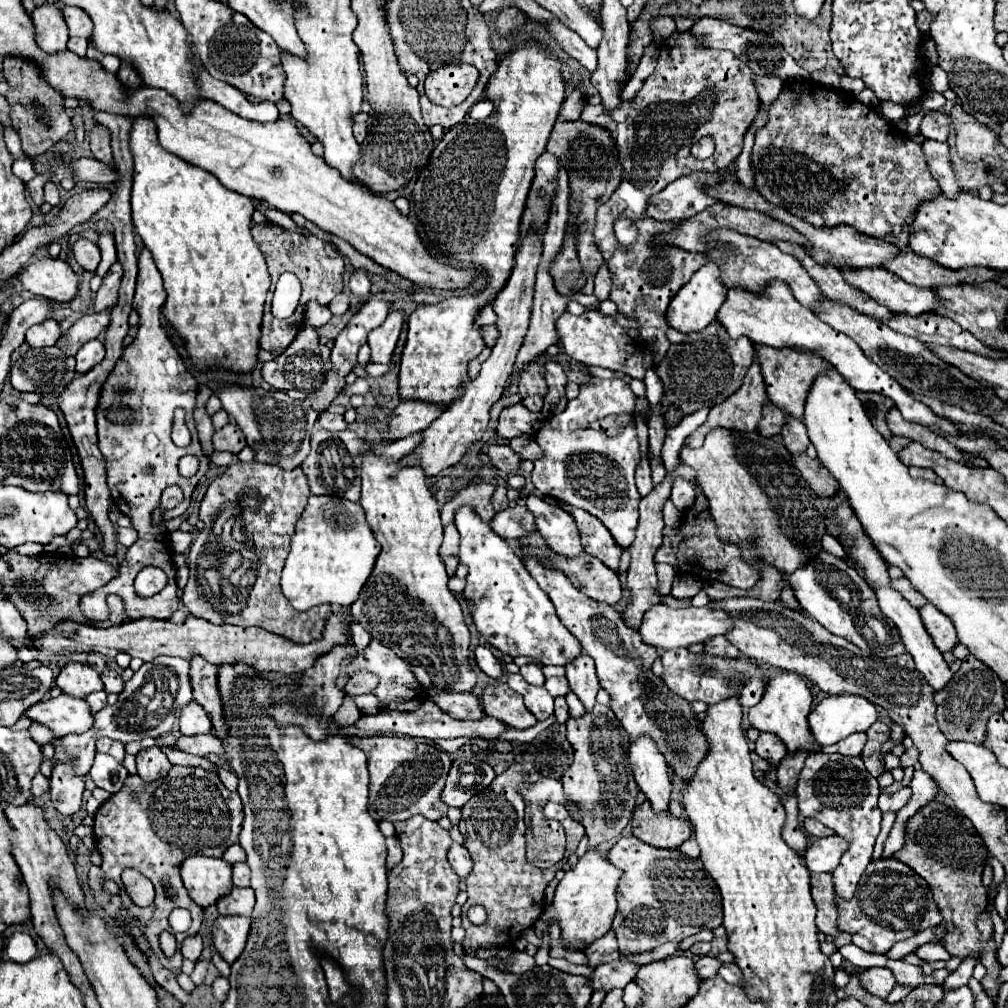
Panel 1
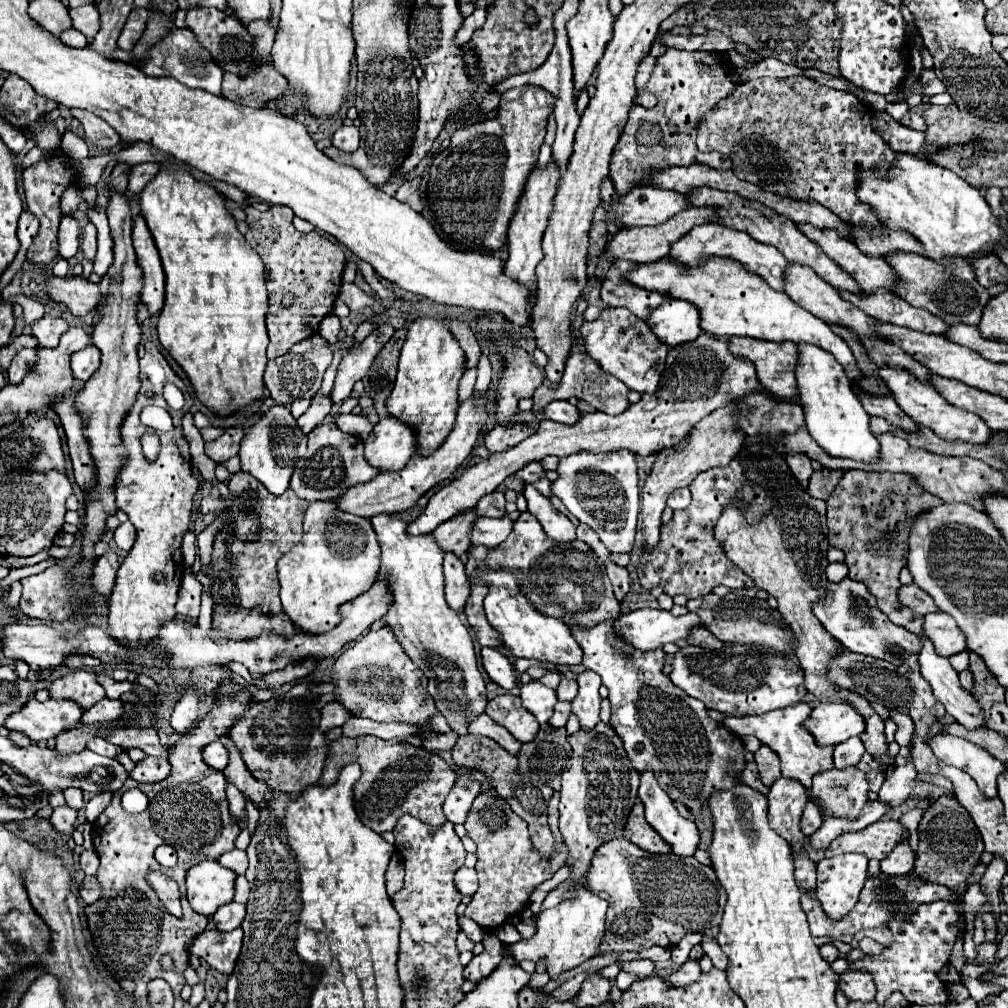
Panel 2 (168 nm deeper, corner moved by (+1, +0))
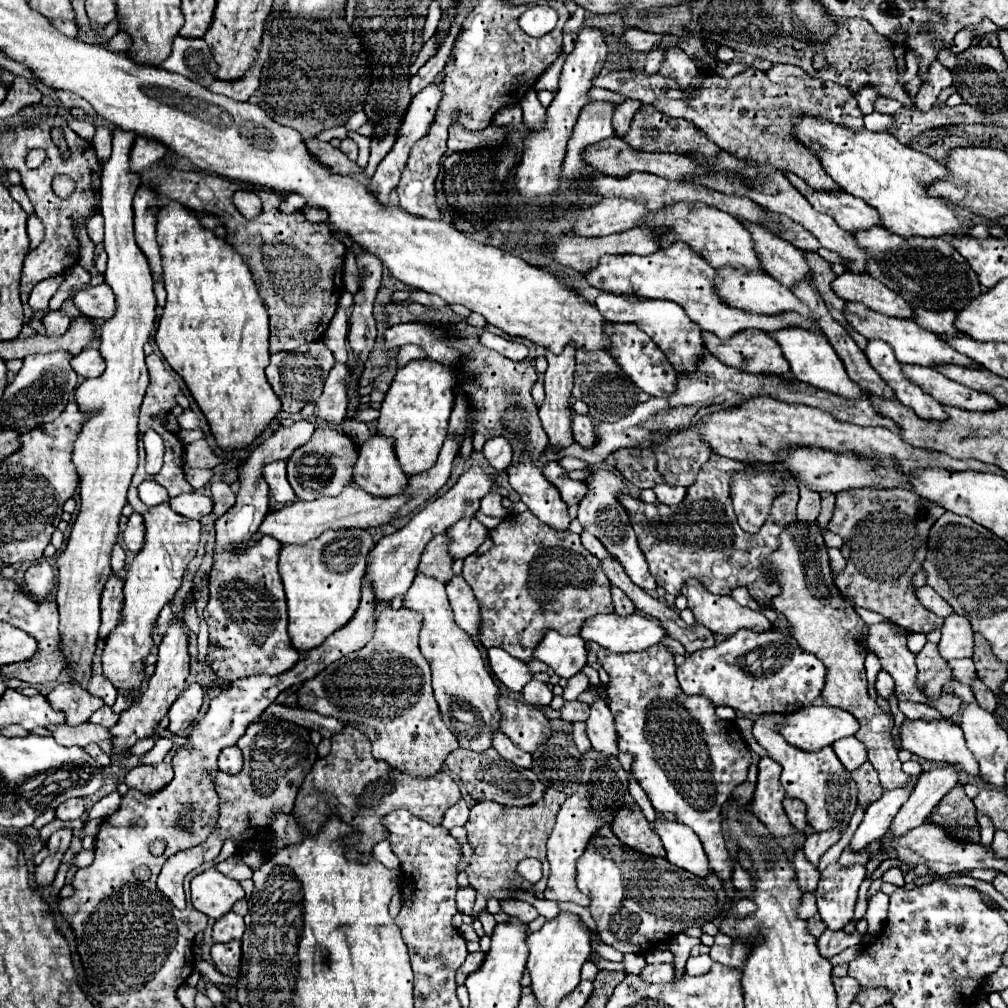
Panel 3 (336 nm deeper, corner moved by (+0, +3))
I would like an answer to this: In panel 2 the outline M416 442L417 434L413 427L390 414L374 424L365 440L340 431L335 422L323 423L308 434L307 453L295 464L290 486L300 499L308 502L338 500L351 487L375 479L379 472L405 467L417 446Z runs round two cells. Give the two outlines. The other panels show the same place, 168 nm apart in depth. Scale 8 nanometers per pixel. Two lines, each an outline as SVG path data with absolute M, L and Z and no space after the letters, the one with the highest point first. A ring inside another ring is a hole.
M389 414L374 424L371 434L364 440L365 459L380 472L398 470L407 464L416 442L413 427Z
M335 422L314 427L308 434L307 453L295 464L290 480L292 491L308 502L338 500L351 487L371 481L379 475L380 469L367 462L364 451L364 440L340 431Z

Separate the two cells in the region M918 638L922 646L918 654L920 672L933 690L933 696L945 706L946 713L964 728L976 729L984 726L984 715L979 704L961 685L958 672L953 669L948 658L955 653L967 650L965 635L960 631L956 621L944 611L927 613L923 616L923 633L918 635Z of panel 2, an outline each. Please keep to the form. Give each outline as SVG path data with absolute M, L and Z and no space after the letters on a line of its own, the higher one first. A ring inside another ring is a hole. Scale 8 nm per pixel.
M937 610L923 616L923 633L931 639L935 651L942 657L948 658L967 650L965 635L956 621L944 611Z
M918 635L921 642L921 650L918 654L918 662L921 675L933 690L933 696L945 706L946 713L951 715L956 723L960 723L964 728L976 729L984 726L984 715L979 708L979 704L972 697L969 691L965 690L959 681L958 672L953 669L949 658L937 654L931 639L924 635Z

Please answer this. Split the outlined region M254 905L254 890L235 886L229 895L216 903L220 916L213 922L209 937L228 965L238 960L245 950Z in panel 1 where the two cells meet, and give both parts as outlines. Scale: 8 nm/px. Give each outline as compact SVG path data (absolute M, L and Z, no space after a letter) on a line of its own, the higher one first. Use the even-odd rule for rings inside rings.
M251 887L232 888L232 892L226 897L222 897L216 903L218 907L218 913L220 916L245 916L251 917L252 910L254 910L255 905L255 893Z
M219 916L213 922L209 937L217 953L228 965L239 959L245 950L251 917Z

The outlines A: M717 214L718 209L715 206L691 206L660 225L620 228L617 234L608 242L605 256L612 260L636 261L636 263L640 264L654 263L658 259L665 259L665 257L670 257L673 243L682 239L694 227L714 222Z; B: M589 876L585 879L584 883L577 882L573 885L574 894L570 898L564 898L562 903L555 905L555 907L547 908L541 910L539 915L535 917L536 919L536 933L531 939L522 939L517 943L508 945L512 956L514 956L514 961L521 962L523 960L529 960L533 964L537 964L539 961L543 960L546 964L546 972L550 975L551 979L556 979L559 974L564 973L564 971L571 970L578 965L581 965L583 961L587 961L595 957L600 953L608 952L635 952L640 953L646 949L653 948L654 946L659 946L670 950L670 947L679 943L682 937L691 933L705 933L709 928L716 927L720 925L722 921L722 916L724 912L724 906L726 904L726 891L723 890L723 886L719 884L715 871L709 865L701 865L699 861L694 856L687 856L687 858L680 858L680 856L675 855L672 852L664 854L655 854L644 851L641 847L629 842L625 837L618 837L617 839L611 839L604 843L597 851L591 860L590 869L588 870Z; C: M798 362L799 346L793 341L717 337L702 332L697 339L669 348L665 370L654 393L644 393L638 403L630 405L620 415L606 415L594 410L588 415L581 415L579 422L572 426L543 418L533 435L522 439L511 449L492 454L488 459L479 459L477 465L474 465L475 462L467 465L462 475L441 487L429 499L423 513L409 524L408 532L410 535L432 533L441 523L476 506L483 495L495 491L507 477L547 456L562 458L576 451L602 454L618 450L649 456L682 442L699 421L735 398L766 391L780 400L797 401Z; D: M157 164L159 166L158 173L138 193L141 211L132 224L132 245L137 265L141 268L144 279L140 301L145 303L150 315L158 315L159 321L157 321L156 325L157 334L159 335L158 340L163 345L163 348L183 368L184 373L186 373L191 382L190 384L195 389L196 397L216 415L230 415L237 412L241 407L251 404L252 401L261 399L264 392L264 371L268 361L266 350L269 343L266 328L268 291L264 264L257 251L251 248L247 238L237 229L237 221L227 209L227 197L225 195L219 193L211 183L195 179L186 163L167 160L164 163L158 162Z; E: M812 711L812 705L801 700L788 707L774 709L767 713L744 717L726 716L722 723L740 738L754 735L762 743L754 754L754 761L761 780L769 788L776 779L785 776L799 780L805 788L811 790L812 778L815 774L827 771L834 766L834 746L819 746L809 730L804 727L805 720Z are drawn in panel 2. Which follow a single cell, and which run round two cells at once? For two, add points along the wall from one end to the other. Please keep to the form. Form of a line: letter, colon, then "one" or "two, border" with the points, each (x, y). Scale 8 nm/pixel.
A: one
B: two, border (583, 883), (608, 903), (605, 913), (604, 934), (599, 943), (600, 952)
C: two, border (730, 337), (728, 347), (736, 355), (746, 357), (752, 363), (758, 382), (764, 390)
D: two, border (140, 213), (154, 241), (164, 273), (164, 303), (158, 315)
E: two, border (761, 744), (766, 744), (778, 757), (780, 773), (782, 775)

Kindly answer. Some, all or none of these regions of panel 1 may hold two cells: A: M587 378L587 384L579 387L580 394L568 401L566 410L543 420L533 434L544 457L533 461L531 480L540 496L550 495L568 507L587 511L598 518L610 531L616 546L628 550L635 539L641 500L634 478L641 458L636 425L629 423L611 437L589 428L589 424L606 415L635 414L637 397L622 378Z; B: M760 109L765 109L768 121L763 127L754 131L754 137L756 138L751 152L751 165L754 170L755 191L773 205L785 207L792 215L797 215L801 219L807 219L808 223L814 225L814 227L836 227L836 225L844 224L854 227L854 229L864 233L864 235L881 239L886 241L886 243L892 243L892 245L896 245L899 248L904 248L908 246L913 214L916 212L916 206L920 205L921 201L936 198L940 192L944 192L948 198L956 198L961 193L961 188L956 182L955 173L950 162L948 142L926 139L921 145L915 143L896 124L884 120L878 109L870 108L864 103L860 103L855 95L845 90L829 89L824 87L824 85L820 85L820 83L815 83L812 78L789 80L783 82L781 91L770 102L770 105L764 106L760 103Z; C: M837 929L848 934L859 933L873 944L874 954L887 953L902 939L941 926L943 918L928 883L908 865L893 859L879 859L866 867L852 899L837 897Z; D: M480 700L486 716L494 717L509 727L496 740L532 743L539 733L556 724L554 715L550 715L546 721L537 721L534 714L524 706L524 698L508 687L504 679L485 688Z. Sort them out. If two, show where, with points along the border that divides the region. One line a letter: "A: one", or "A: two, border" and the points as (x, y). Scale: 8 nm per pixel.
A: one
B: two, border (921, 145), (924, 161), (929, 173), (941, 191)
C: one
D: two, border (537, 721), (532, 726), (523, 729), (509, 727)

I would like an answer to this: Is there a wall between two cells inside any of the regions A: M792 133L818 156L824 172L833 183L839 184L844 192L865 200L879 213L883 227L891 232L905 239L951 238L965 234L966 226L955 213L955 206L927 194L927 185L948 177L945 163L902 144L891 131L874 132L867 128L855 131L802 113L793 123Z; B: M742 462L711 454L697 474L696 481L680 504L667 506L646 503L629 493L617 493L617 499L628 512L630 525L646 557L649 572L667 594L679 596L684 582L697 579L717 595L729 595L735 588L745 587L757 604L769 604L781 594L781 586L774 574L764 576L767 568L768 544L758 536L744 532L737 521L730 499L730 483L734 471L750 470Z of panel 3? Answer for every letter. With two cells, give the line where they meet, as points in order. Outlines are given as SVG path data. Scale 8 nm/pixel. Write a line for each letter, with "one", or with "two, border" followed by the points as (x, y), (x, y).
A: one
B: one

